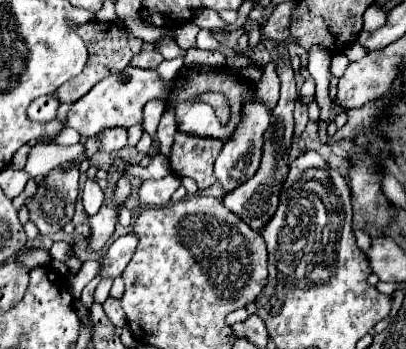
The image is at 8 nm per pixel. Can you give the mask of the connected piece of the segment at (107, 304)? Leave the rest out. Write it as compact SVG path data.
M108 297L108 299L102 303L102 307L104 307L108 319L110 319L116 327L124 327L124 325L126 325L126 313L124 313L124 309L120 307L120 301L118 301L118 299Z

